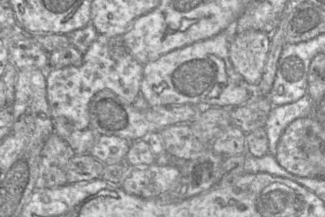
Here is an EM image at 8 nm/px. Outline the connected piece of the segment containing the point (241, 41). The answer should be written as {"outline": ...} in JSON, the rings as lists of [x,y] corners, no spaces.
{"outline":[[[257,30],[237,33],[229,45],[233,68],[250,87],[257,87],[270,49],[270,35]]]}

